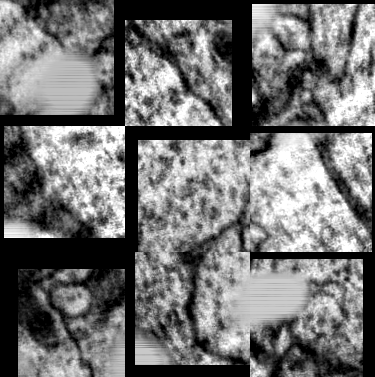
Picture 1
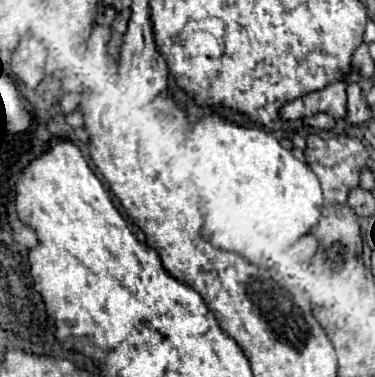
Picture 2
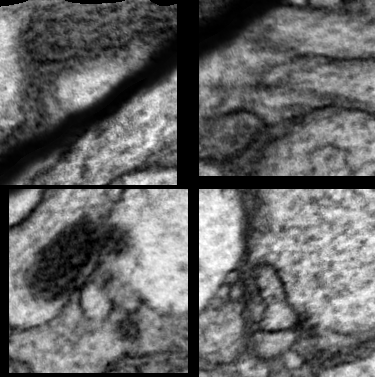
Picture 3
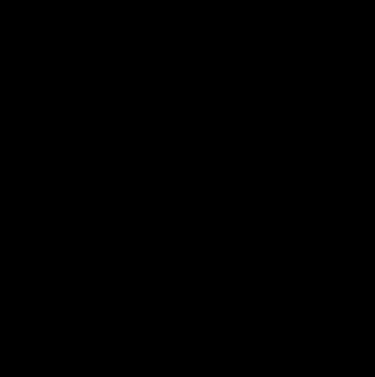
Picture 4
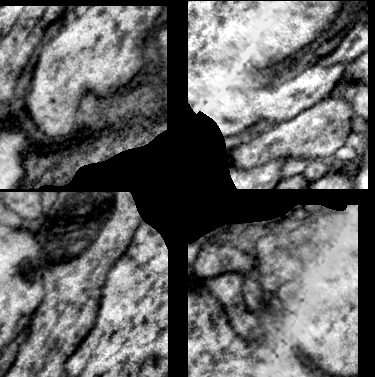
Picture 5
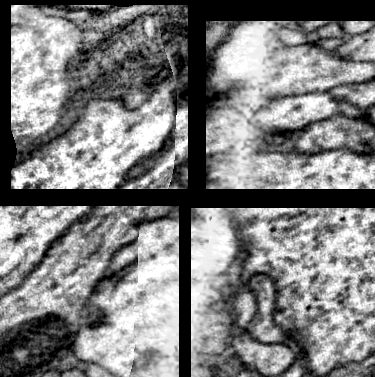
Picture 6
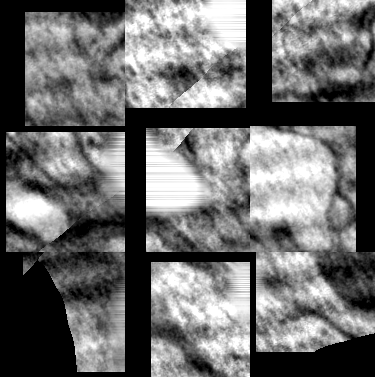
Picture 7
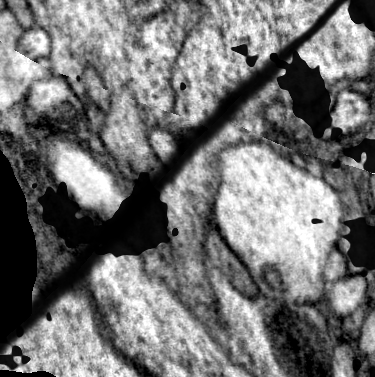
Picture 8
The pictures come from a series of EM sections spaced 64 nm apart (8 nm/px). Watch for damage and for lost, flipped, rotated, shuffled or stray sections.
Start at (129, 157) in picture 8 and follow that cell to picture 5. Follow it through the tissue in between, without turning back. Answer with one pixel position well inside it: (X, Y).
(318, 131)

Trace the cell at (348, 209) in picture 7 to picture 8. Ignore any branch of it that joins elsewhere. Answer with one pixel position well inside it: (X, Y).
(338, 268)

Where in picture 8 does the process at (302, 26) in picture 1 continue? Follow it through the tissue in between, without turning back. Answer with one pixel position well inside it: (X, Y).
(37, 43)

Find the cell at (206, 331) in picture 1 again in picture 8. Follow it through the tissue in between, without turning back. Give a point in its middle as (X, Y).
(284, 225)

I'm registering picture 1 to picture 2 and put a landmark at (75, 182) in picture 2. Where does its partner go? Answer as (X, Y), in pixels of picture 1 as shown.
(312, 181)

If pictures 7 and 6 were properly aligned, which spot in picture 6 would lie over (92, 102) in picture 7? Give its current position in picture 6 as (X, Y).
(344, 100)

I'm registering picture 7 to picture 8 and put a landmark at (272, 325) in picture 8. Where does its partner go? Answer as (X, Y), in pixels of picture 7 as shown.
(326, 265)

